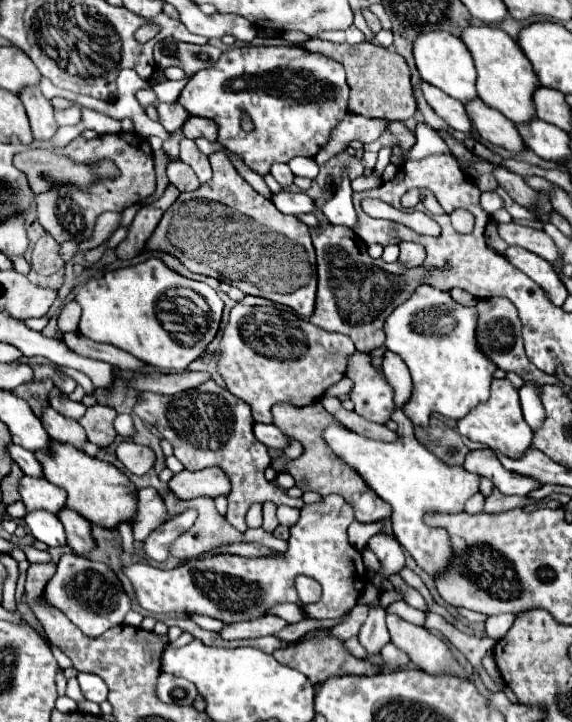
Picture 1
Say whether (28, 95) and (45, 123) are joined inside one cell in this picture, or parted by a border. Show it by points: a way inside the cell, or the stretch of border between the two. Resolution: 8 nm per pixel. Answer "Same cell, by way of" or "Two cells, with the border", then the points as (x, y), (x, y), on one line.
Same cell, by way of (38, 107)

